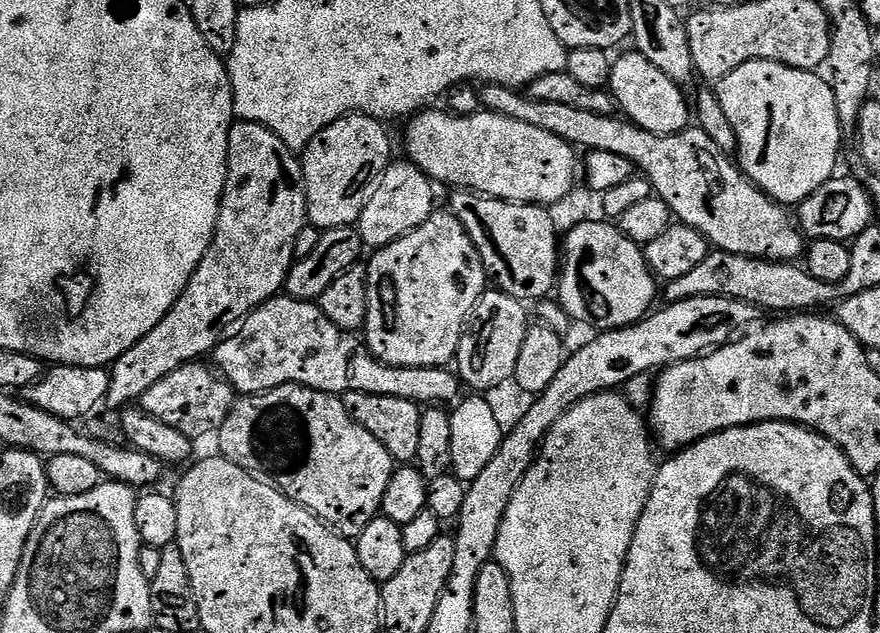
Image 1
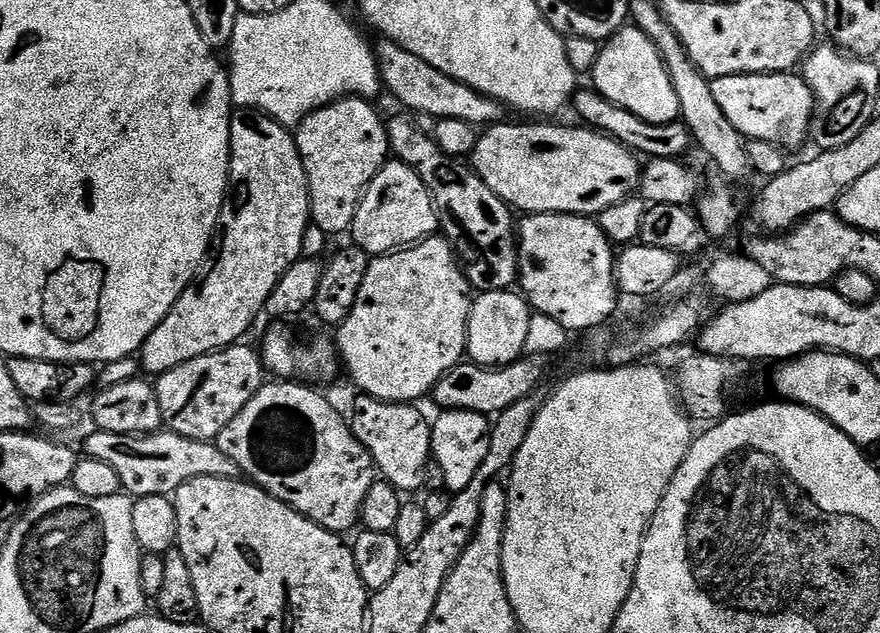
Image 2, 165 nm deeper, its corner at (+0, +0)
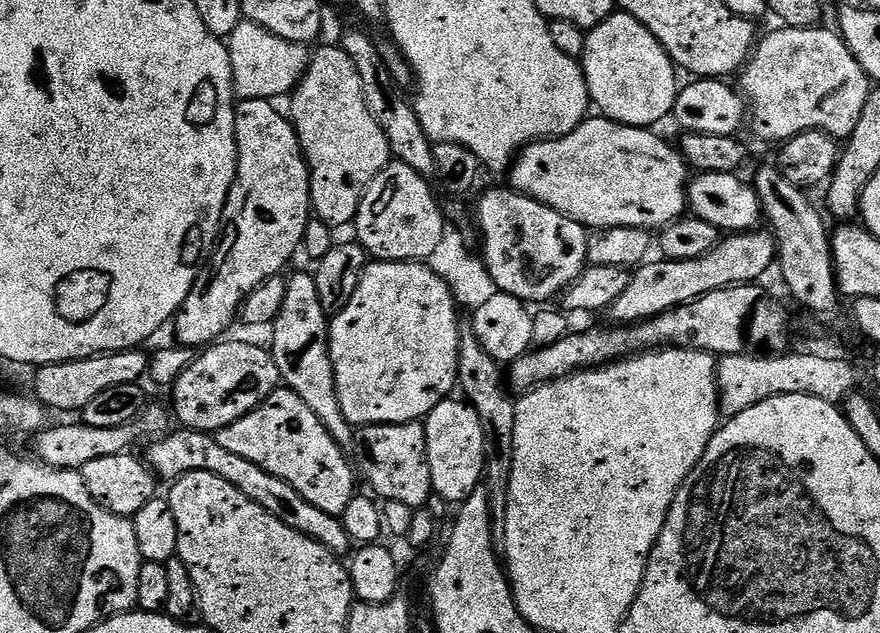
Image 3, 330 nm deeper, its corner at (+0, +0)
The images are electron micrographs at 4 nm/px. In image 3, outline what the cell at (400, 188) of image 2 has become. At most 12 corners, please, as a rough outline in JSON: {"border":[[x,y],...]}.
{"border":[[389,162],[355,239],[376,260],[426,262],[444,212],[429,181]]}

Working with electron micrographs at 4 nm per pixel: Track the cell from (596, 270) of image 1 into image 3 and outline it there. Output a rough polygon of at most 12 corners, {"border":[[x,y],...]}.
{"border":[[511,187],[476,208],[497,289],[536,306],[584,273],[589,229]]}

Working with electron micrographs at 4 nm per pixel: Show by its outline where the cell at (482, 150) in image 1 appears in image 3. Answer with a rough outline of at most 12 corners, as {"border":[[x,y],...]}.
{"border":[[603,114],[528,144],[511,187],[589,230],[685,215],[690,169]]}

